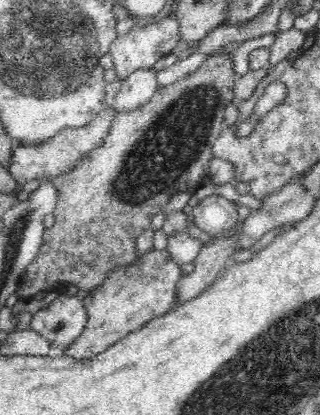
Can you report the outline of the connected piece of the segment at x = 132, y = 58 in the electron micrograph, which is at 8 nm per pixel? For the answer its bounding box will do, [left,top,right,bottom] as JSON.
[109,16,182,80]

